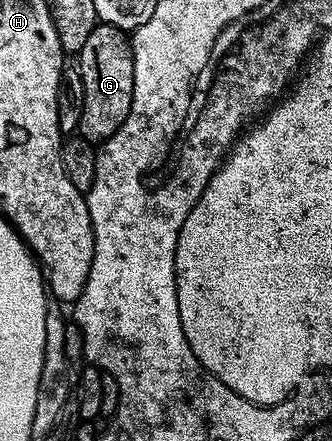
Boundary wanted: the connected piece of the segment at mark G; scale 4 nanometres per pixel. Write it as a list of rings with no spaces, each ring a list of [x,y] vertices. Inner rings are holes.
[[[96,23],[93,34],[77,54],[81,82],[85,82],[85,110],[81,110],[78,135],[85,140],[102,142],[125,122],[133,102],[133,50],[131,37],[112,24]]]

